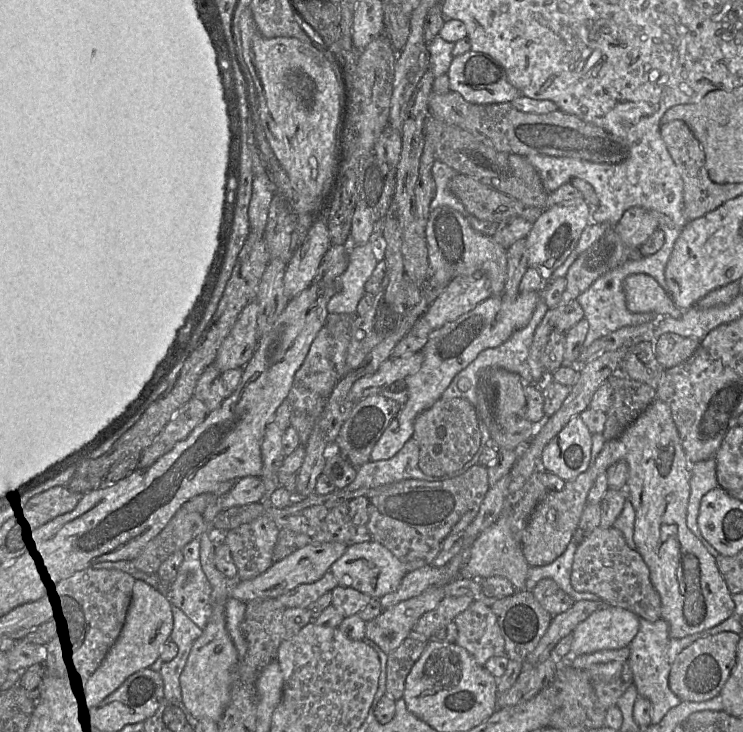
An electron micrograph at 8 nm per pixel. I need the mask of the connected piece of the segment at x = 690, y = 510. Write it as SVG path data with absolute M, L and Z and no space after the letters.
M713 457L698 461L690 466L690 495L688 499L686 524L690 531L702 542L707 551L717 558L718 551L701 535L698 526L698 514L702 497L718 487L716 479L716 461Z

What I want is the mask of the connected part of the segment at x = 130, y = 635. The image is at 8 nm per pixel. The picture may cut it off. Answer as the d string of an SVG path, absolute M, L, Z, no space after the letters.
M135 580L132 599L126 614L121 633L110 648L105 658L88 681L87 705L88 714L107 696L119 688L132 674L150 668L160 657L160 651L173 629L171 603L157 589L143 580Z

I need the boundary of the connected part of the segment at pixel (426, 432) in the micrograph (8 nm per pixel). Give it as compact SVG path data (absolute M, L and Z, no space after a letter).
M463 398L438 399L414 421L414 438L419 445L419 468L428 476L443 476L461 469L476 454L481 443L480 419L475 406Z

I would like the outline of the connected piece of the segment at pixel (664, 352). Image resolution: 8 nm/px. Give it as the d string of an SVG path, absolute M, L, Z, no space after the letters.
M665 333L655 344L655 355L664 369L675 367L686 361L698 348L699 339L684 337L676 333Z

